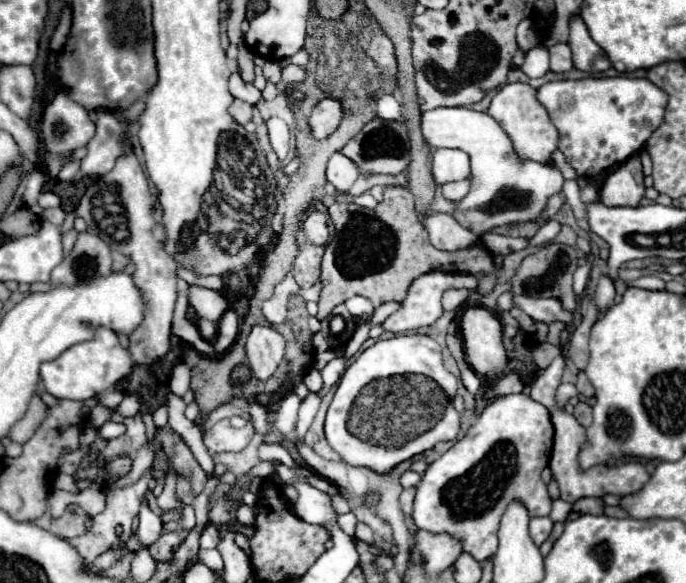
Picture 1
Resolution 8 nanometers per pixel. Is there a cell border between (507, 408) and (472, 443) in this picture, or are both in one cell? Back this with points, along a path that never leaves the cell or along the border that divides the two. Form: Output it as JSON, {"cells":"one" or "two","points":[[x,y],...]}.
{"cells":"one","points":[[489,433]]}

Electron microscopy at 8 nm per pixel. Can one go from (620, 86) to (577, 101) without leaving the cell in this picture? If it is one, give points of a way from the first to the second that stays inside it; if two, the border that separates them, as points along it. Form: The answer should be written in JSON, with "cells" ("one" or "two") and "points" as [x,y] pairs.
{"cells":"one","points":[[599,101]]}

